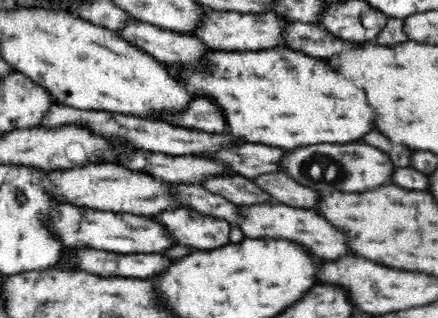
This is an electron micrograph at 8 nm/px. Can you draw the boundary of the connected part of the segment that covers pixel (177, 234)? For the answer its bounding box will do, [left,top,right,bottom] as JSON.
[152,208,234,252]

